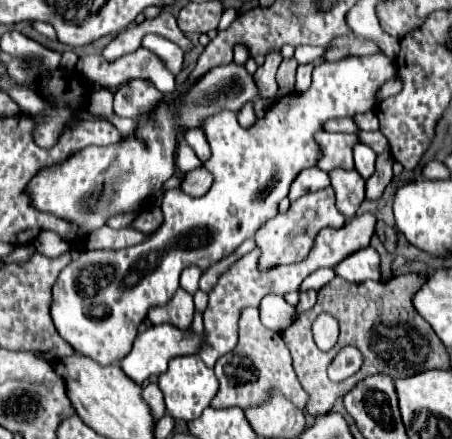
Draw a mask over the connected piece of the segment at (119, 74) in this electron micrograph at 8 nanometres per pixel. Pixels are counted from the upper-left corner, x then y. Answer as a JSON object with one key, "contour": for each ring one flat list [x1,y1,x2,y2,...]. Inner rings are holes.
{"contour":[[143,47,137,53,125,55,113,63,97,55,87,55,79,59,77,71,87,79,97,81,101,87,121,87,123,83,141,77,153,81,153,85,165,95,171,95,175,91,175,77,165,69,161,59]]}

